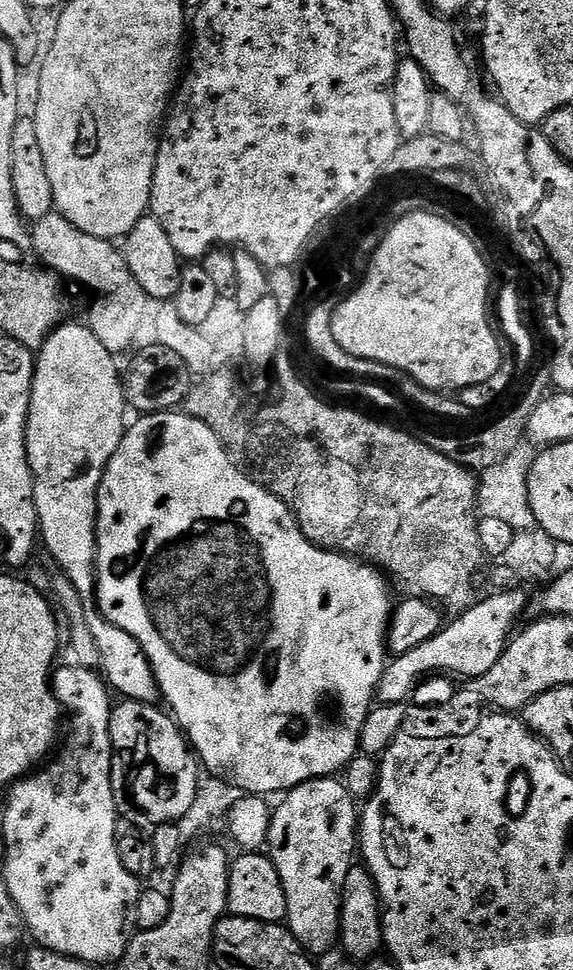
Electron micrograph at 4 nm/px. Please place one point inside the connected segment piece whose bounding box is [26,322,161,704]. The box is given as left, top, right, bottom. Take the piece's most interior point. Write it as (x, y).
(76, 415)

